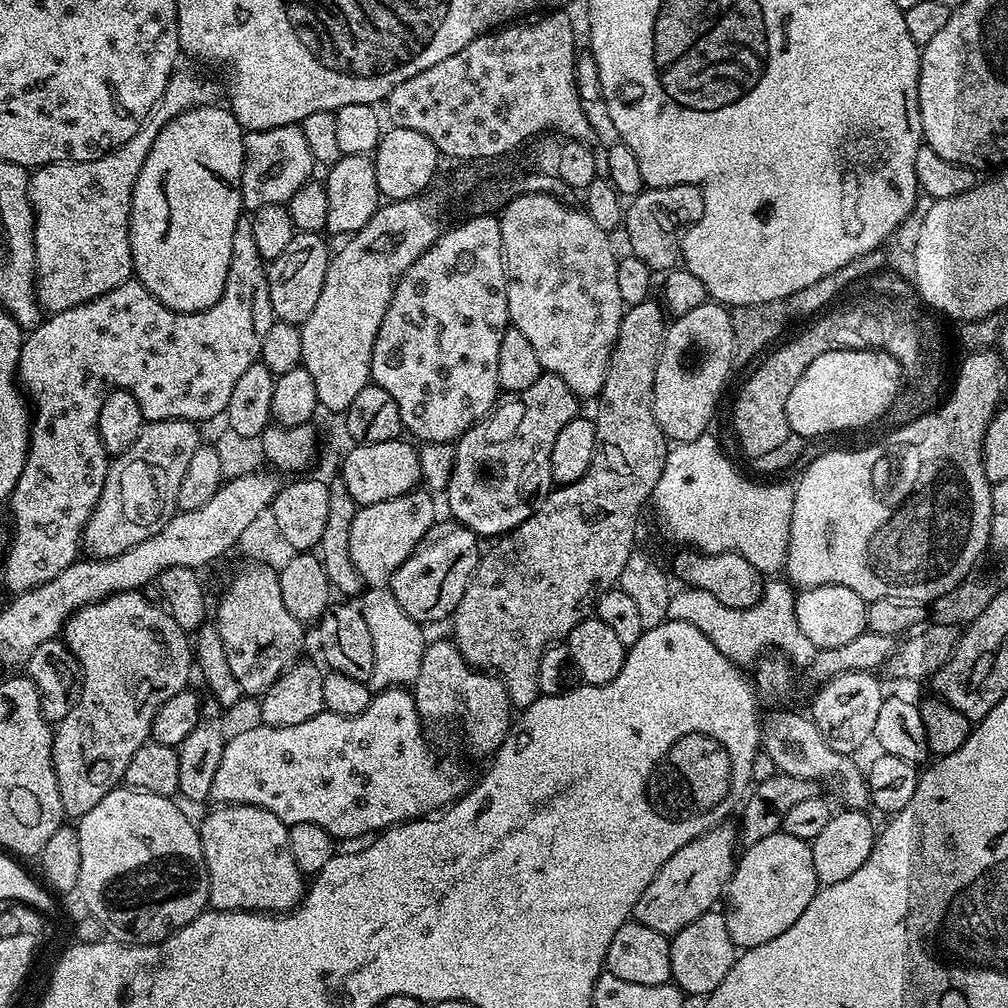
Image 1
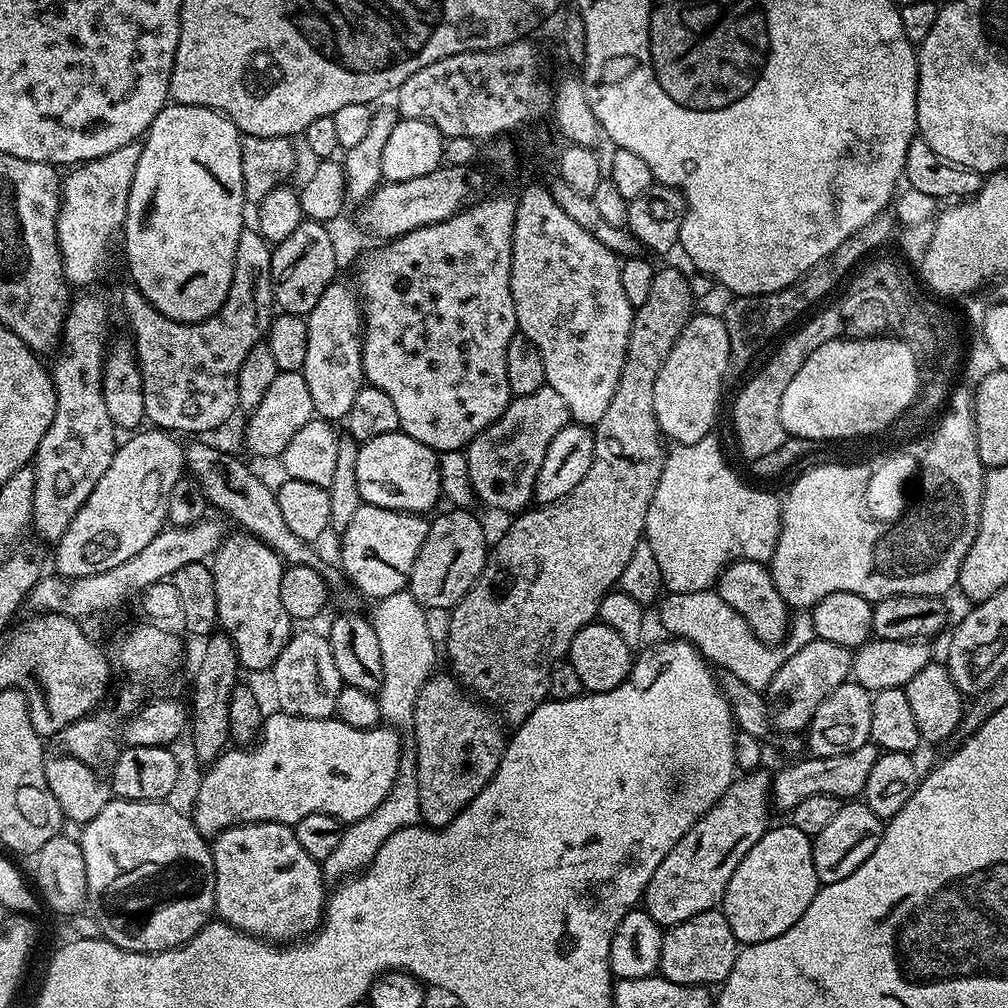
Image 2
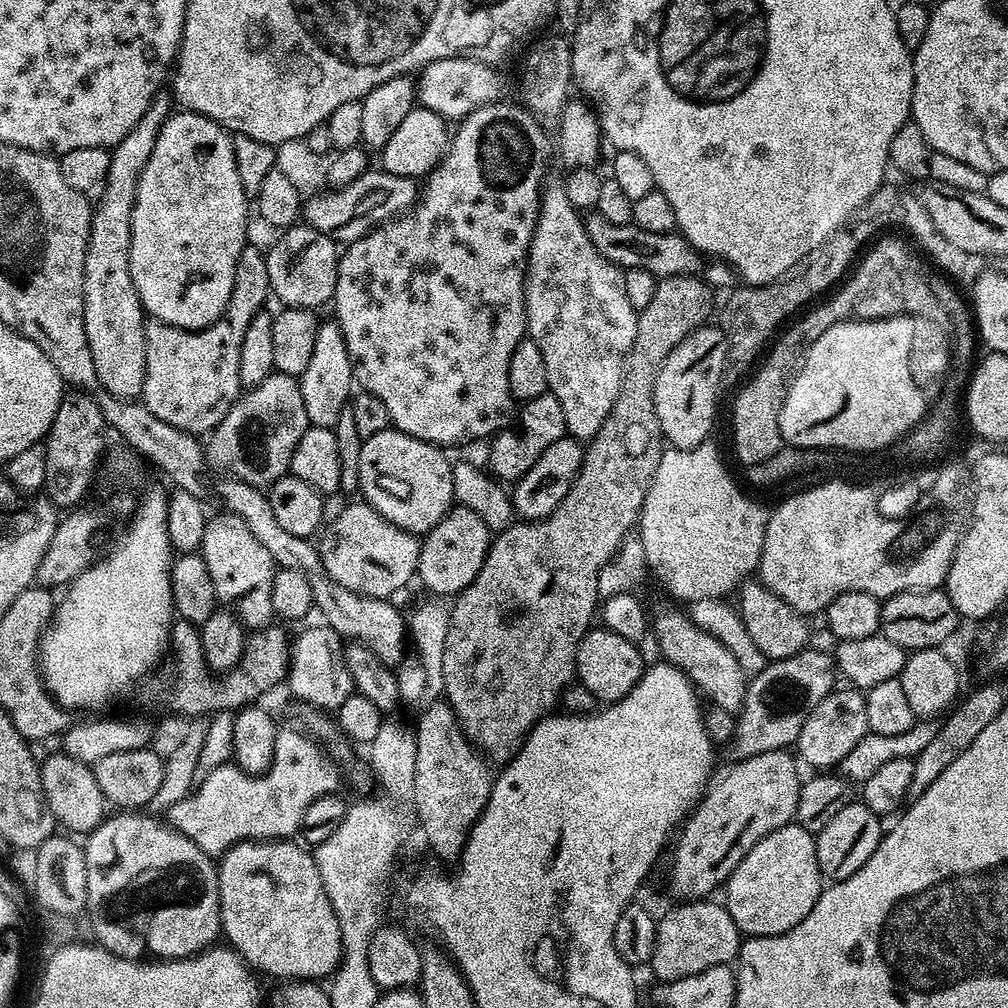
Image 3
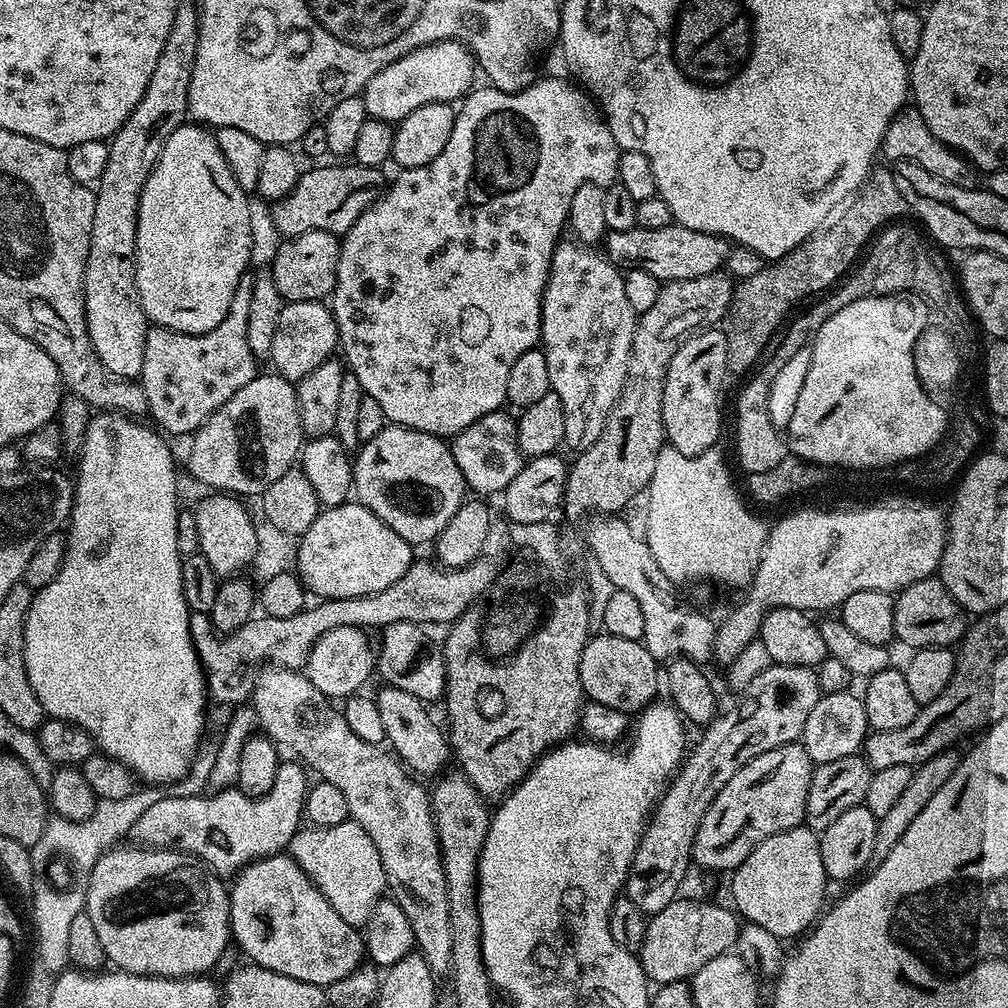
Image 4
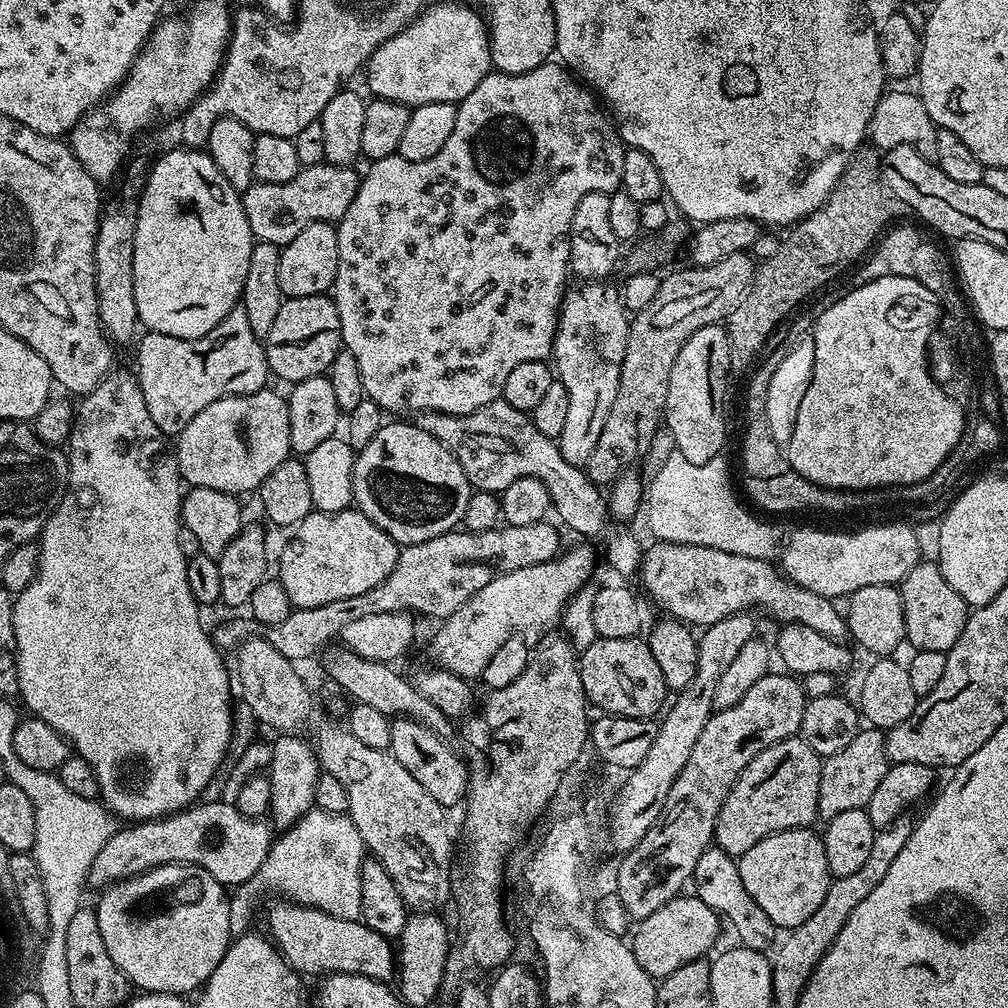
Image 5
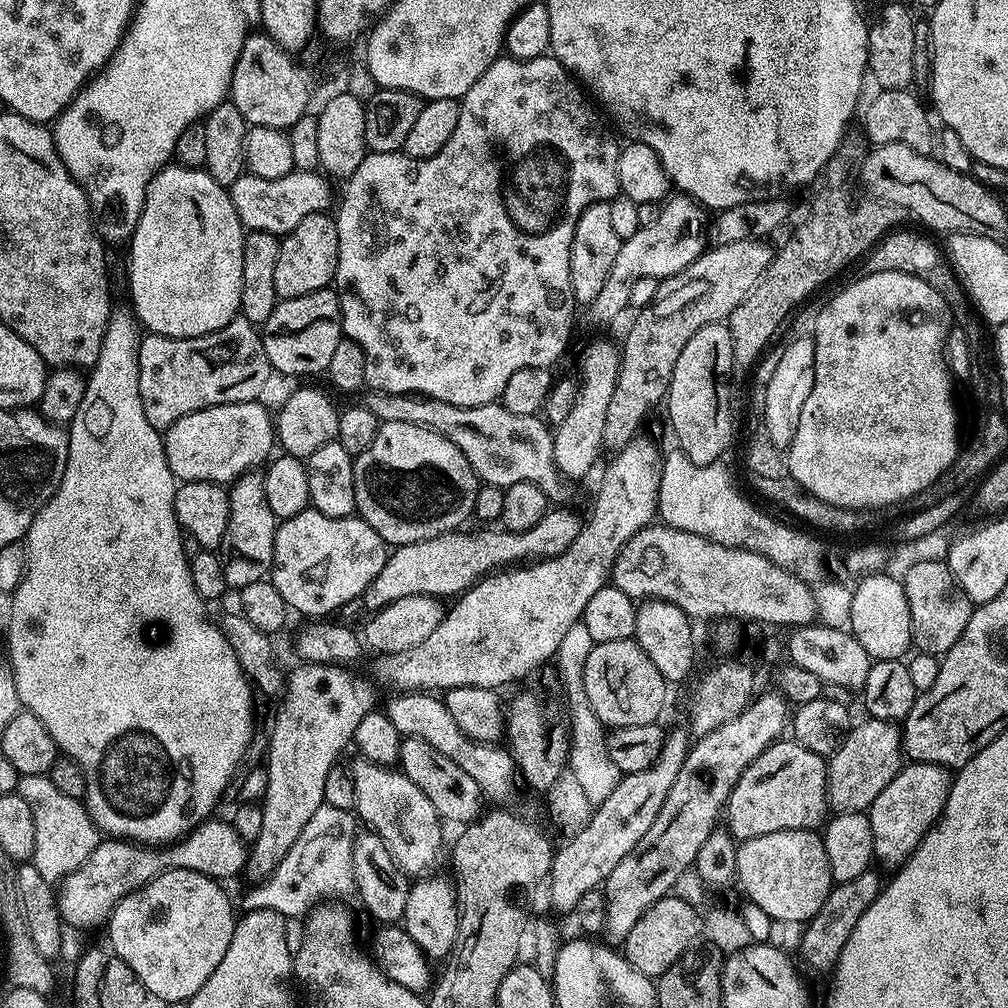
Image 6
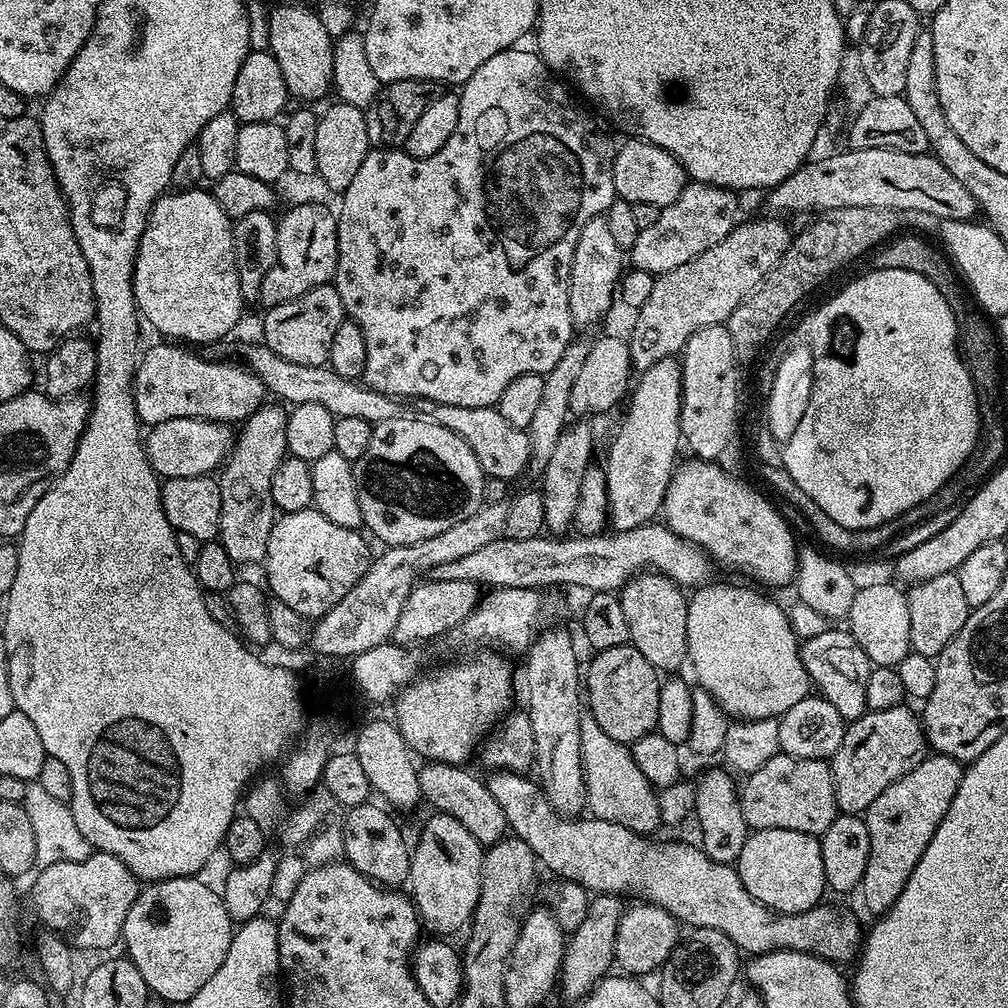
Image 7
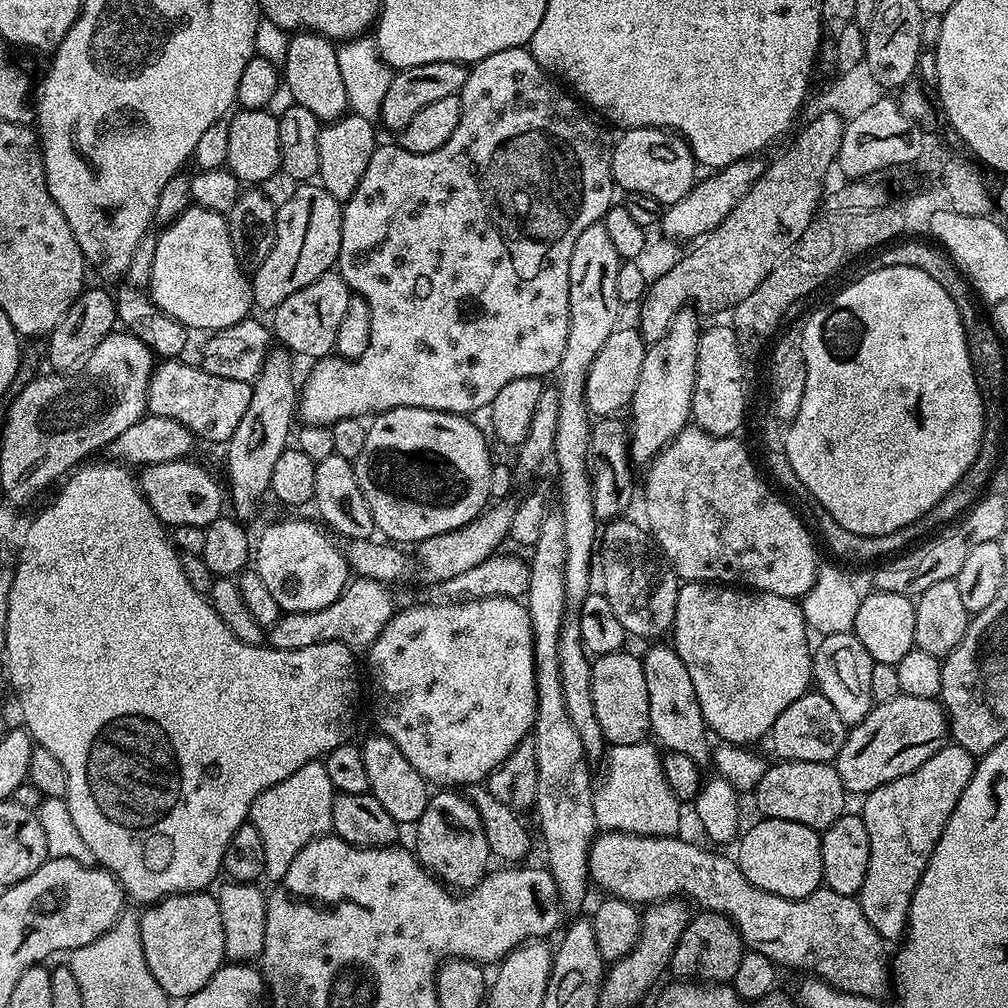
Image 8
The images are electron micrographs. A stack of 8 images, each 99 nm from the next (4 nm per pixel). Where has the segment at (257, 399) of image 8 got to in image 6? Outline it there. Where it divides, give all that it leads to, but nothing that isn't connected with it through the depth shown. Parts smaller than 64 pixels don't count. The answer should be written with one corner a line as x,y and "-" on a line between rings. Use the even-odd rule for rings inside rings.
249,470
237,477
228,488
228,505
230,518
226,522
226,534
220,543
218,555
229,589
239,590
250,586
250,582
265,579
272,570
278,521
274,510
270,510
266,502
263,471

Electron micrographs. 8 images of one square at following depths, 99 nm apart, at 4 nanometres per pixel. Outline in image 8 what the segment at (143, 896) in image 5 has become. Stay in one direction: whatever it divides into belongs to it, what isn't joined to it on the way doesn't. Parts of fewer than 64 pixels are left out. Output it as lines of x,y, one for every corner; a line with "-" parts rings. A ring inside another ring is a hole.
211,891
202,892
179,892
176,896
168,896
165,900
157,900
155,904
147,905
143,909
144,913
139,913
140,937
142,938
142,954
146,954
146,966
150,966
150,974
154,974
154,978
158,978
158,986
162,986
162,990
166,990
166,994
170,998
187,998
193,996
198,990
202,990
202,986
206,986
206,982
210,982
210,978
214,978
216,971
225,963
224,939
222,938
222,914
218,914
218,902
215,895

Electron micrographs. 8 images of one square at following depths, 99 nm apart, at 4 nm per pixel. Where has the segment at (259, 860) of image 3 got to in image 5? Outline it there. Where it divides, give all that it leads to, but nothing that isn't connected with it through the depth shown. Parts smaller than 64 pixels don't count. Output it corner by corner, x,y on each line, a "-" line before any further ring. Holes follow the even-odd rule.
283,898
268,908
268,929
277,950
284,955
288,967
301,974
309,972
317,978
334,972
358,974
371,980
391,981
398,972
398,956
387,936
370,930
360,920
343,920
317,908
305,908

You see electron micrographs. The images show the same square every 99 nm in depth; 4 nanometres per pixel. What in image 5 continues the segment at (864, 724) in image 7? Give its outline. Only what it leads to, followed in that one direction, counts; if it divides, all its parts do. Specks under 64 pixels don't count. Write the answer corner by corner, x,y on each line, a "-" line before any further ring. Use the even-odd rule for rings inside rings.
861,727
849,744
842,746
842,750
838,750
821,763
816,807
817,817
821,821
838,818
838,814
843,814
846,810
867,809
874,790
878,790
878,782
882,782
890,767
884,738
885,733
881,729

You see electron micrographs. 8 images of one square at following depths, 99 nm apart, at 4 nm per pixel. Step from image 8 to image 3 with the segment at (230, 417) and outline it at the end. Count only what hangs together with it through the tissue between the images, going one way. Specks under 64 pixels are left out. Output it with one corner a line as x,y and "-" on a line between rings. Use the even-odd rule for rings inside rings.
255,243
244,245
242,254
238,254
236,281
230,294
226,310
208,328
175,328
160,320
145,323
146,330
146,382
142,393
142,402
162,422
170,422
183,432
208,434
219,426
233,403
240,399
242,389
238,378
238,357
242,354
242,338
250,322
265,307
264,299
270,296
270,274
265,249
255,248

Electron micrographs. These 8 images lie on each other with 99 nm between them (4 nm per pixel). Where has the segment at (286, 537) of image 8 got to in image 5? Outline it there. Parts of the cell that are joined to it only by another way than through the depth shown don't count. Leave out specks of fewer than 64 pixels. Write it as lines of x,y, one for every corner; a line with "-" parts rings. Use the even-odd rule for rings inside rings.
313,510
302,523
296,525
291,536
292,541
280,552
278,579
286,594
290,594
293,609
326,606
326,602
338,602
338,598
354,598
354,594
366,594
366,590
374,590
374,586
378,586
386,578
386,574
394,570
396,559
400,556
400,548
396,541
390,538
390,534
382,531
373,520
366,518
359,510

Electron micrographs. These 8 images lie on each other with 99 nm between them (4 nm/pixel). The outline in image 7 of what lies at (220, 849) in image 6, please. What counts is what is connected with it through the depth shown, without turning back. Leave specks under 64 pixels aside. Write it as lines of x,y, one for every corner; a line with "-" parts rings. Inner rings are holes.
93,851
85,860
59,860
53,864
43,865
35,873
36,881
32,884
32,908
40,920
48,920
47,927
60,933
73,949
108,948
121,939
126,922
126,914
130,914
130,906
138,898
142,884
136,875
128,869
114,854

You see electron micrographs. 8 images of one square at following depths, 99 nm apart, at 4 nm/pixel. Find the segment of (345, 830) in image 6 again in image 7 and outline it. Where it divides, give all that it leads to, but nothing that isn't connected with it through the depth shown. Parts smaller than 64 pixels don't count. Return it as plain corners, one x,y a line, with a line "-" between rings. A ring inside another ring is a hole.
316,786
303,797
300,809
284,824
284,849
279,849
273,871
272,896
287,902
304,877
324,864
339,861
344,854
345,809
322,786

